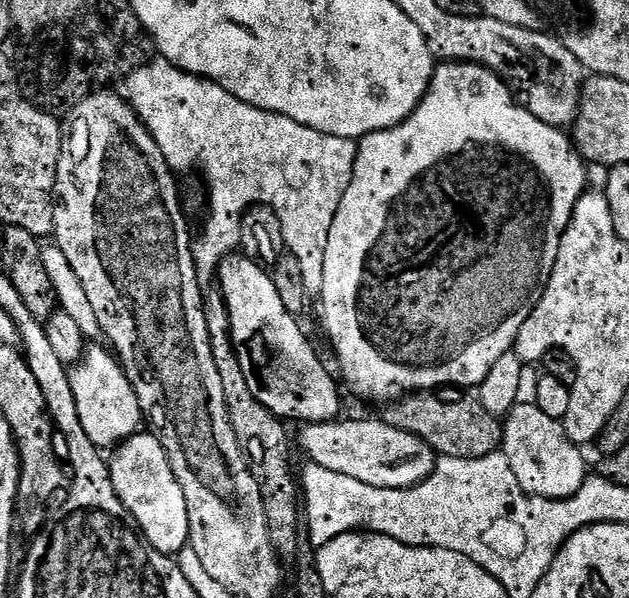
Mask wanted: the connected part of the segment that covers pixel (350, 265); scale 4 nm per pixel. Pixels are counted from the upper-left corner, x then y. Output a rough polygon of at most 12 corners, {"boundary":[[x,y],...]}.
{"boundary":[[474,62],[358,142],[326,334],[356,397],[477,388],[588,186]]}

